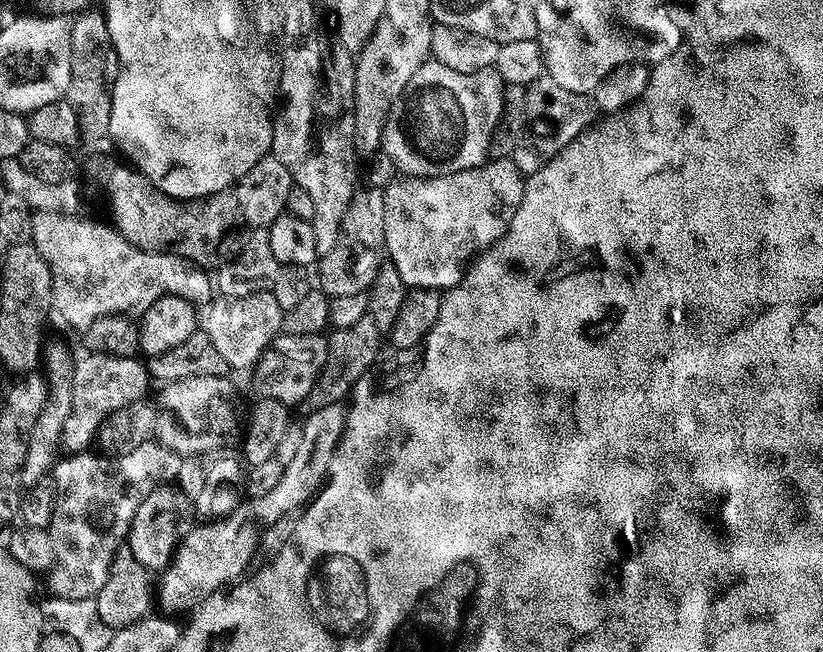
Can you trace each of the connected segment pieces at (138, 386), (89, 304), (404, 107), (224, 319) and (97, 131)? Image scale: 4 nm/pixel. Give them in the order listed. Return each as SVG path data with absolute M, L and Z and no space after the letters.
M85 355L85 360L77 359L74 364L72 381L73 398L70 412L65 419L60 443L68 454L85 451L95 441L96 432L118 410L131 404L141 403L148 392L150 377L148 369L139 359L131 356Z
M60 212L32 214L30 242L42 254L50 272L50 312L58 323L83 330L90 322L107 316L139 318L163 296L177 296L197 306L213 299L205 269L171 252L144 252L126 242L115 227L78 219Z
M429 59L417 72L409 75L404 93L388 114L380 139L383 155L390 157L405 177L445 176L477 168L489 159L488 147L502 114L505 87L504 79L495 68L474 74L458 74L458 70L450 70L450 66L442 66L437 60Z
M252 290L249 296L237 300L213 299L207 305L208 313L202 316L202 332L214 342L214 350L229 368L251 370L262 358L262 354L272 345L272 339L281 335L285 309L274 302L271 290Z
M85 10L71 21L70 35L72 37L72 69L66 97L68 105L74 110L80 127L80 135L85 141L105 139L110 126L112 87L120 73L120 63L116 47L110 38L108 19L104 17L103 11Z

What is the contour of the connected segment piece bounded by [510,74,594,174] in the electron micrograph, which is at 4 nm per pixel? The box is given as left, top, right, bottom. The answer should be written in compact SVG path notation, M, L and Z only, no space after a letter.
M546 74L539 76L533 84L526 87L526 139L517 146L510 159L522 173L537 172L545 161L558 155L563 148L593 127L592 112L594 113L593 101L585 93L565 90Z

